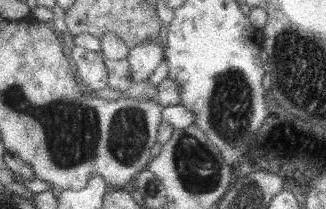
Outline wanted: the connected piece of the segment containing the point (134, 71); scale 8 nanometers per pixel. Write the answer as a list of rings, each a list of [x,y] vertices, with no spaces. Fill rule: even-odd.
[[[144,42],[130,48],[126,58],[130,64],[130,77],[135,82],[148,80],[153,70],[164,61],[164,50],[160,42]]]

